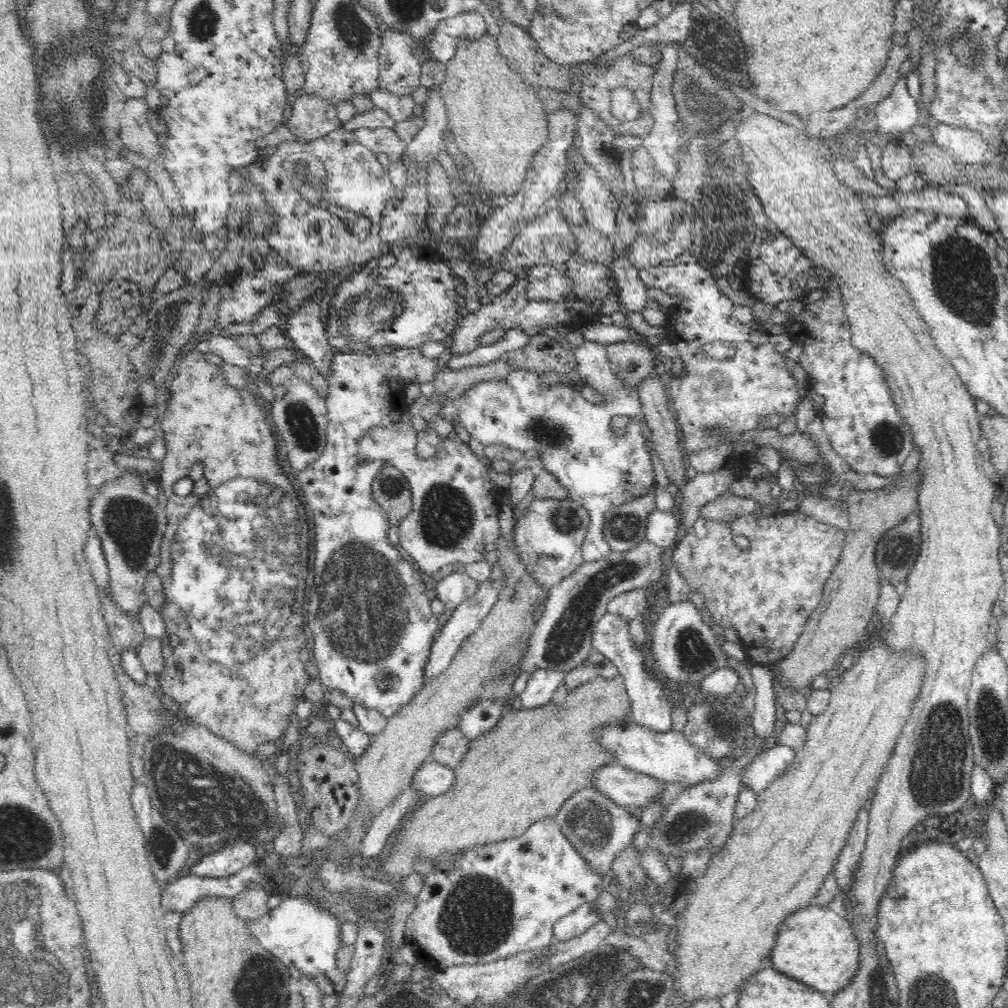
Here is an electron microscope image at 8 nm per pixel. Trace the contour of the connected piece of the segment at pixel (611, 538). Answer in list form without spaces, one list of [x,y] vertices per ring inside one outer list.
[[[656,481],[651,489],[630,502],[612,507],[606,514],[604,539],[613,552],[628,552],[645,540],[650,512],[656,509]]]

